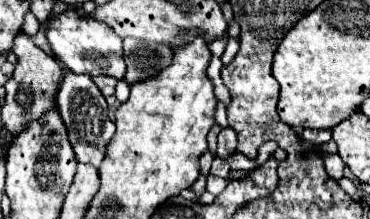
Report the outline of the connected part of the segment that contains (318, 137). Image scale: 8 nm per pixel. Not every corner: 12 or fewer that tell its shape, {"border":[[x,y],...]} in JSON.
{"border":[[303,130],[313,146],[331,140],[331,130]]}

